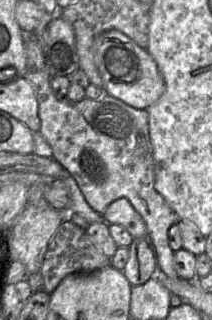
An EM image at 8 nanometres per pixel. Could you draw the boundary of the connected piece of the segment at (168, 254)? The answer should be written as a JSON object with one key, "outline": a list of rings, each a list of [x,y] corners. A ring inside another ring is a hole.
{"outline":[[[34,34],[30,42],[25,44],[25,49],[27,64],[24,78],[34,88],[40,119],[39,133],[50,145],[52,157],[75,179],[86,201],[97,213],[103,215],[111,202],[118,198],[127,198],[146,223],[158,268],[171,278],[179,277],[174,267],[174,251],[168,242],[169,228],[179,217],[155,189],[155,162],[149,133],[148,110],[133,108],[106,92],[98,99],[84,97],[78,102],[59,97],[51,87],[51,77],[45,68],[43,51]]]}

